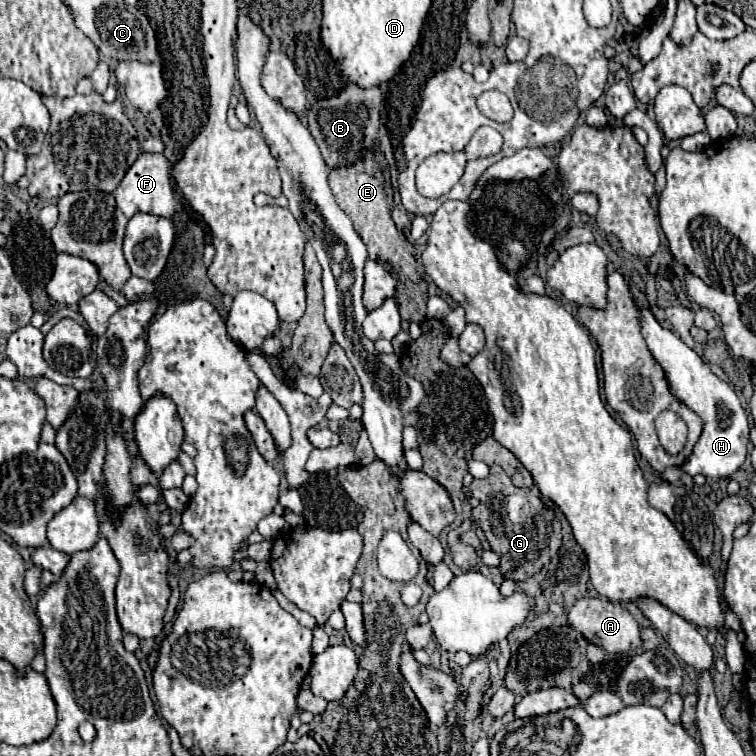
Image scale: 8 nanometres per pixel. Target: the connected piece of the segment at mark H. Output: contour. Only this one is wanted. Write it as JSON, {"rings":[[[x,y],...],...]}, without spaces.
{"rings":[[[648,307],[640,309],[640,327],[642,327],[642,335],[648,343],[650,353],[654,355],[654,359],[660,363],[660,367],[666,373],[670,391],[686,407],[690,407],[694,413],[698,413],[704,423],[702,435],[698,439],[698,443],[694,445],[692,455],[682,465],[682,469],[686,473],[690,473],[692,477],[698,473],[702,473],[704,477],[712,477],[712,479],[730,477],[746,459],[746,453],[748,453],[746,445],[748,445],[748,433],[750,433],[750,421],[748,421],[748,415],[746,415],[738,395],[674,331],[670,331],[668,327],[662,327],[656,321],[656,317],[650,313]]]}

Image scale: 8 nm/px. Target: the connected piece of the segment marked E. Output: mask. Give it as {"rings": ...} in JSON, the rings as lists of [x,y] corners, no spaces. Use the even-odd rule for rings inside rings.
{"rings":[[[374,147],[366,153],[364,161],[356,163],[354,167],[350,169],[332,169],[330,171],[330,189],[336,197],[336,203],[340,205],[342,211],[346,211],[346,215],[352,219],[354,223],[354,229],[358,231],[360,239],[366,243],[368,247],[368,257],[372,261],[378,261],[378,263],[384,263],[388,265],[390,273],[398,279],[404,279],[404,281],[422,281],[420,273],[416,271],[416,259],[412,255],[414,251],[414,245],[406,241],[404,233],[400,233],[390,217],[390,207],[394,205],[392,201],[392,187],[390,187],[390,173],[388,173],[388,163],[386,159],[382,157],[380,149]]]}

